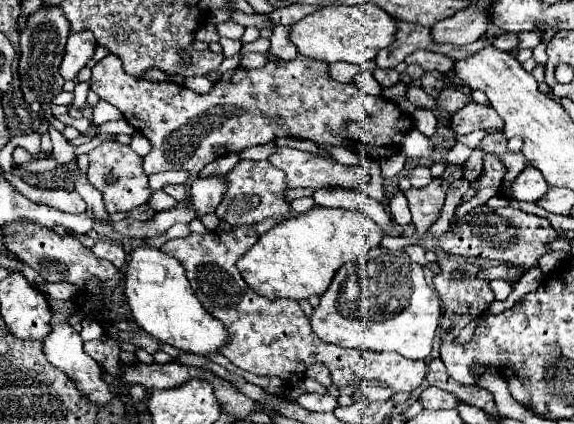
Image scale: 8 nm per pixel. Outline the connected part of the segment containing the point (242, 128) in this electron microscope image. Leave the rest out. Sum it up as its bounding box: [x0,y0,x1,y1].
[89,54,411,176]

